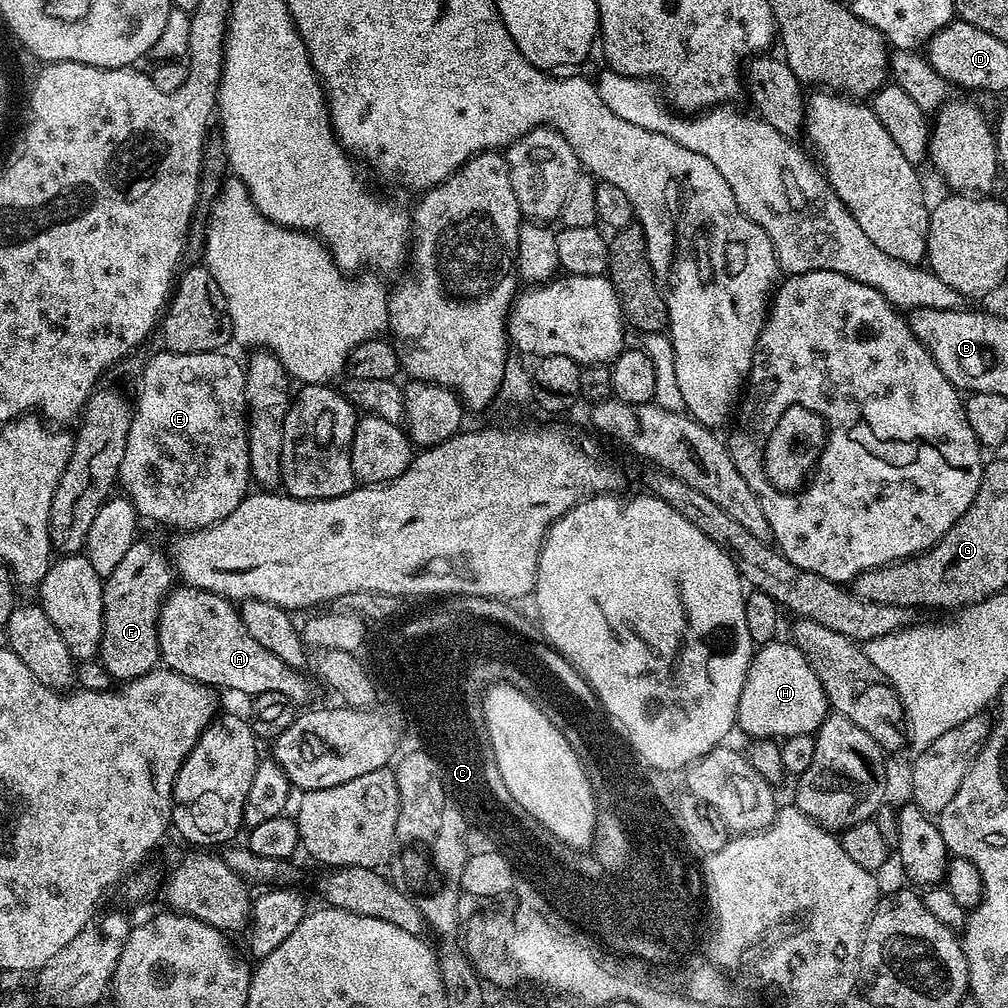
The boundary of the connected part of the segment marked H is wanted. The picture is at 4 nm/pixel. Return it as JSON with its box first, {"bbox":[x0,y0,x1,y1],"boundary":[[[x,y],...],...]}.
{"bbox":[738,642,830,738],"boundary":[[[771,642],[755,649],[752,664],[742,686],[742,698],[738,713],[739,731],[749,732],[752,738],[785,738],[792,735],[813,735],[820,730],[821,724],[830,716],[828,696],[820,679],[814,674],[808,657],[796,649],[795,644]]]}

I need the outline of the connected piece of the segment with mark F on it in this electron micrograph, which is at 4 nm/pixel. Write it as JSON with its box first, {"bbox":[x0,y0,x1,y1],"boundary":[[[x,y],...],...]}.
{"bbox":[98,538,174,682],"boundary":[[[143,538],[137,539],[122,562],[104,580],[102,642],[98,659],[113,681],[127,682],[152,671],[161,663],[158,628],[160,608],[174,588],[174,569],[164,556]]]}

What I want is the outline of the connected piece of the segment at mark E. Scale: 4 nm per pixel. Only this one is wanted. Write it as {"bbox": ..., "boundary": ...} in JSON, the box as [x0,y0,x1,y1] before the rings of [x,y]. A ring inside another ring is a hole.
{"bbox":[119,350,252,530],"boundary":[[[159,350],[149,360],[145,359],[142,371],[138,377],[140,393],[134,396],[134,411],[132,425],[126,438],[126,454],[122,458],[120,467],[119,487],[123,495],[132,501],[137,513],[146,521],[157,520],[160,524],[169,524],[176,530],[199,530],[210,528],[222,518],[229,516],[232,511],[249,495],[252,484],[252,471],[250,470],[250,446],[248,445],[248,403],[246,402],[246,378],[241,361],[227,356],[227,351],[203,352],[202,354],[178,354],[167,350]]]}

